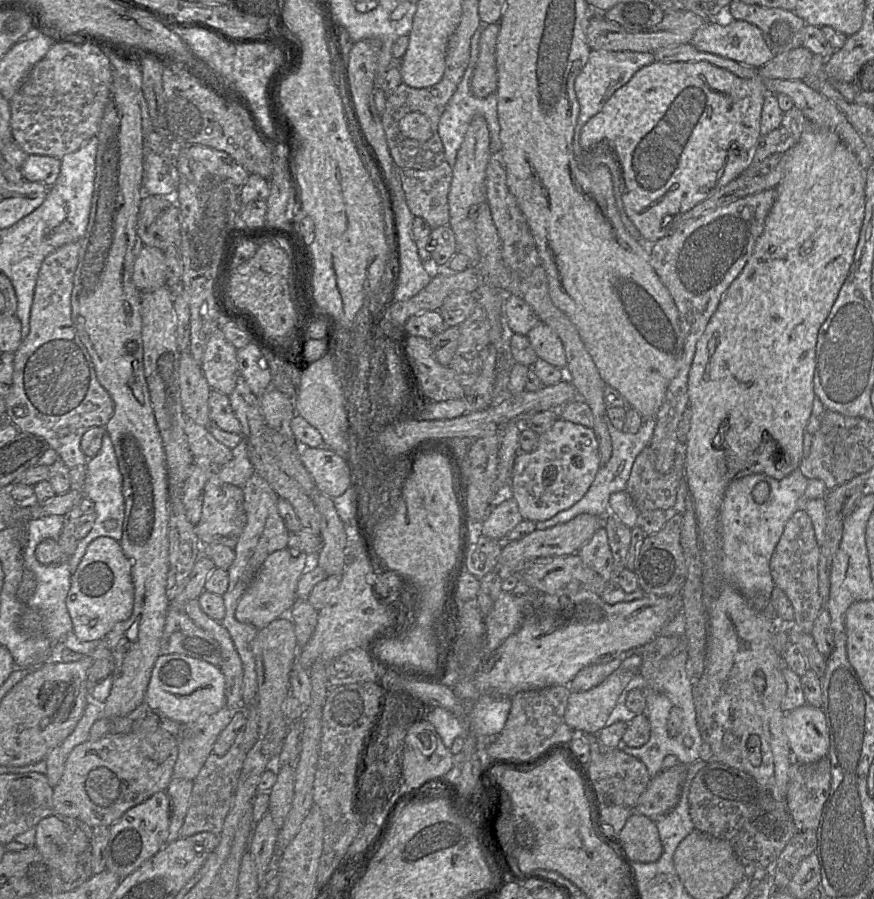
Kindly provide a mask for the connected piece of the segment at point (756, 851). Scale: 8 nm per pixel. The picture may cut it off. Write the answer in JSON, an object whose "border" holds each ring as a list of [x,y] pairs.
{"border":[[[713,758],[696,773],[688,794],[694,828],[727,840],[745,869],[745,877],[759,880],[769,871],[789,840],[799,831],[786,806],[776,801],[749,773]]]}

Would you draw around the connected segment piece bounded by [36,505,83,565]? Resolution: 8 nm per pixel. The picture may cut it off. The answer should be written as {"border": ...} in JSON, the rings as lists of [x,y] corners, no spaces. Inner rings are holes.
{"border":[[[79,505],[73,506],[64,517],[62,531],[58,539],[47,538],[36,548],[37,560],[45,565],[68,562],[74,554],[78,539],[74,536],[76,521],[83,514]]]}

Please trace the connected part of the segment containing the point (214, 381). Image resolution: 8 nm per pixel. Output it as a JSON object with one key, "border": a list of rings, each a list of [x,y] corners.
{"border":[[[218,328],[206,344],[202,358],[202,371],[212,390],[229,396],[240,376],[237,349],[225,338]]]}

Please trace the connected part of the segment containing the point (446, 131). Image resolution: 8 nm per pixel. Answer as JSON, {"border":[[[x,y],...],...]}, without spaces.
{"border":[[[482,25],[473,34],[470,42],[470,57],[468,66],[464,72],[464,75],[459,82],[456,91],[450,98],[438,124],[438,134],[441,138],[444,149],[444,160],[453,168],[457,152],[463,142],[465,133],[469,127],[470,122],[475,116],[482,116],[487,123],[490,138],[490,151],[496,152],[501,149],[500,141],[500,125],[497,116],[497,96],[496,93],[490,94],[485,98],[475,97],[470,89],[470,81],[477,63],[479,54],[479,40],[482,30]]]}

